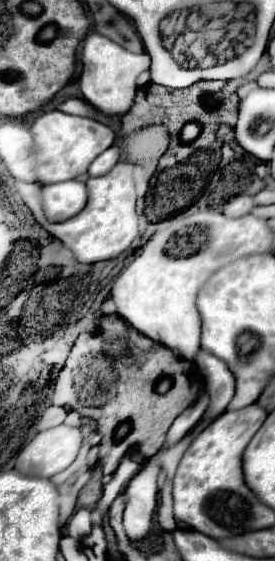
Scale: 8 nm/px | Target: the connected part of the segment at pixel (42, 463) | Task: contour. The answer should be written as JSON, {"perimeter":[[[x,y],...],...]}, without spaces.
{"perimeter":[[[60,424],[60,426],[52,428],[52,430],[38,432],[32,438],[32,442],[28,442],[22,448],[22,454],[16,456],[16,464],[22,466],[24,474],[32,474],[32,476],[40,476],[40,478],[52,478],[54,474],[62,472],[64,468],[68,468],[74,462],[74,458],[78,456],[80,444],[82,444],[80,428],[72,428],[72,426]]]}

